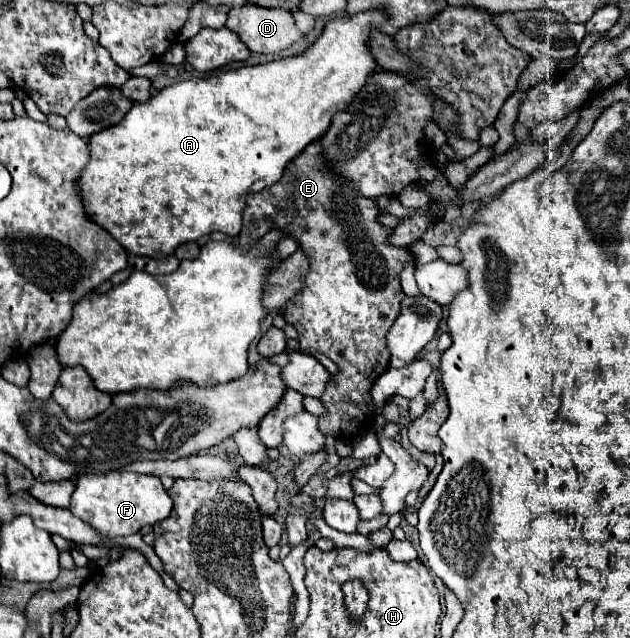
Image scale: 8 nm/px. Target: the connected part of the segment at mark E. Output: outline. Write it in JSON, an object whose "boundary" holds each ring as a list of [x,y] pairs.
{"boundary":[[[318,140],[306,146],[306,150],[300,156],[296,156],[292,164],[288,164],[278,184],[248,196],[246,210],[242,216],[248,232],[248,238],[244,238],[242,226],[240,232],[242,246],[246,246],[248,240],[262,238],[272,228],[282,228],[284,232],[288,232],[288,236],[300,242],[300,248],[306,248],[306,252],[310,252],[310,272],[306,276],[306,284],[292,300],[288,300],[284,318],[298,330],[300,352],[324,354],[338,366],[338,372],[332,374],[324,394],[320,396],[326,414],[318,416],[318,428],[324,436],[334,436],[346,444],[352,444],[368,430],[374,430],[376,414],[372,410],[370,388],[376,376],[380,376],[390,364],[390,352],[386,348],[386,332],[400,316],[400,302],[406,294],[400,286],[398,274],[402,270],[402,262],[412,258],[412,254],[408,248],[390,246],[388,242],[390,230],[376,220],[378,208],[374,200],[356,196],[356,190],[350,182],[340,180],[326,168],[326,158]]]}

